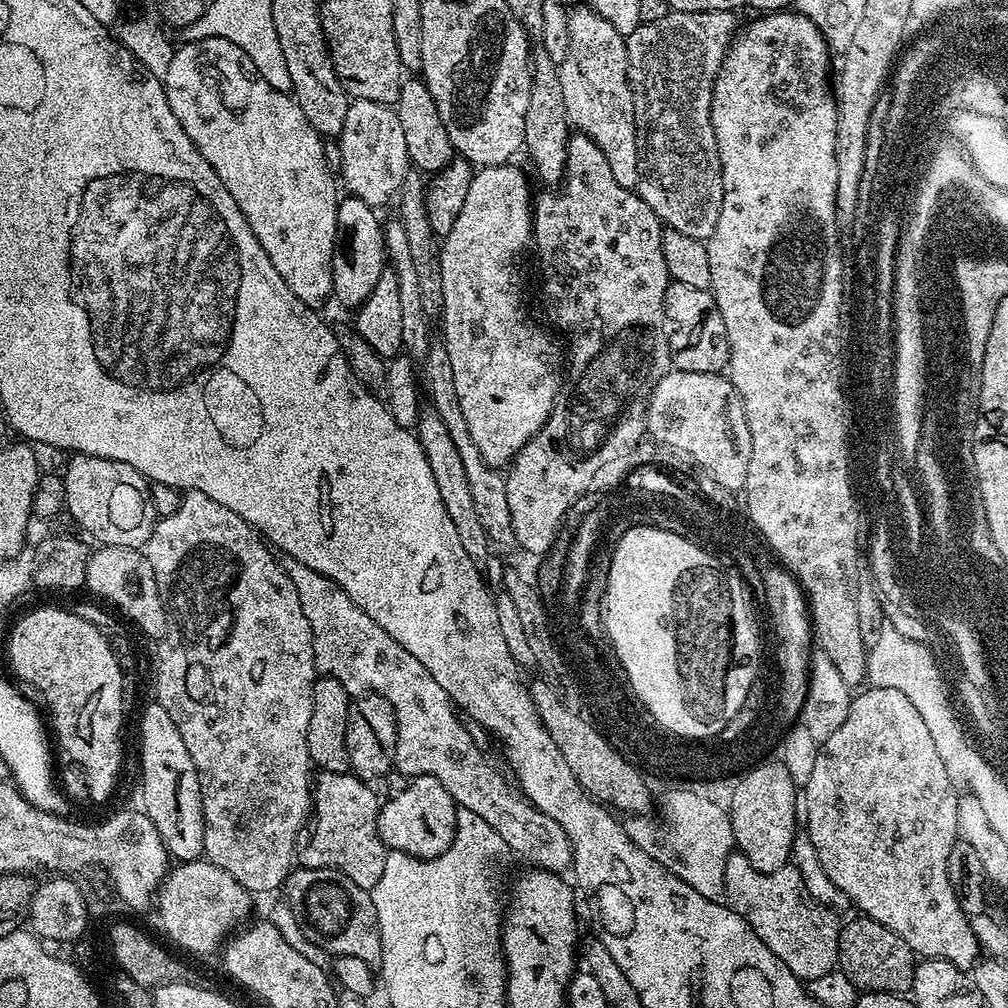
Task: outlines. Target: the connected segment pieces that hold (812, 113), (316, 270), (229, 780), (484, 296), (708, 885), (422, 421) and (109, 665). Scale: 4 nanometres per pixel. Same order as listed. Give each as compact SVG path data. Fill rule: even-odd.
M781 10L778 12L760 14L755 18L757 20L750 21L745 28L743 25L743 27L737 31L736 35L732 37L732 44L728 47L728 52L724 56L722 66L718 70L716 81L714 82L714 90L712 91L712 125L714 126L714 138L716 139L716 145L718 146L718 158L720 159L720 169L722 170L724 197L722 198L722 210L718 214L718 222L714 226L714 234L708 237L706 241L708 246L708 257L710 258L710 278L712 279L710 291L712 297L716 300L718 314L722 314L722 322L726 322L726 338L728 339L728 366L726 372L731 379L732 385L736 387L738 394L742 398L742 406L746 410L746 426L750 426L750 434L752 435L750 470L746 474L746 482L743 489L743 502L746 505L746 516L750 521L751 527L755 530L757 528L757 530L764 535L765 542L776 550L777 558L775 559L799 580L801 587L804 589L804 594L807 597L808 611L810 613L811 631L814 633L814 640L818 645L819 651L824 652L826 658L830 658L830 662L834 662L834 667L838 670L838 674L842 674L842 682L846 682L850 686L860 686L865 683L868 675L869 648L862 642L862 633L858 631L858 609L856 605L858 582L862 578L862 572L860 572L860 549L862 552L862 542L855 537L856 529L854 510L852 508L852 495L849 491L848 484L844 481L844 467L841 460L842 442L846 438L846 432L844 431L848 428L850 404L842 392L842 373L840 372L840 324L836 324L836 312L840 312L840 275L846 272L846 265L844 265L844 256L840 253L842 241L836 237L836 232L833 231L832 170L838 170L838 166L832 166L832 164L836 160L838 114L836 113L836 97L830 84L828 88L828 56L830 57L830 49L828 47L828 41L824 39L824 36L820 32L820 28L814 26L814 22L810 22L810 18L806 18L801 12L795 10Z
M226 38L181 43L175 49L162 83L166 102L170 110L174 110L174 118L178 118L182 130L186 130L186 138L194 142L202 158L210 162L214 174L222 178L222 186L230 190L230 198L238 202L238 210L242 210L274 270L282 274L282 282L286 282L302 302L319 309L320 304L332 296L332 255L336 252L338 203L337 181L333 169L332 172L328 169L328 156L324 153L325 137L310 124L295 98L274 90L274 86L258 74L254 62L250 62L234 42L226 42Z
M188 490L183 493L178 510L174 510L174 514L169 516L161 516L156 521L154 530L150 534L150 538L143 546L143 554L150 562L150 566L156 575L158 582L158 590L160 597L164 603L164 608L168 611L168 625L166 626L166 634L155 645L156 648L156 696L155 703L164 707L166 714L170 714L170 718L174 718L174 726L178 726L178 734L182 734L182 742L186 742L186 750L190 750L190 758L194 762L194 770L198 774L198 782L200 783L200 797L202 798L202 814L204 815L204 856L214 866L222 866L222 870L226 870L226 874L230 874L230 878L234 878L245 890L253 894L259 892L272 892L281 887L284 881L287 880L289 872L294 867L292 855L297 855L298 844L296 848L296 835L300 832L300 827L305 824L310 816L310 776L308 780L308 768L310 769L310 761L308 759L308 751L306 750L306 729L310 727L310 710L312 709L312 687L318 678L316 671L316 659L314 658L314 642L312 641L312 631L310 630L310 622L306 622L306 614L302 614L302 602L298 602L298 590L294 590L294 582L290 582L290 578L284 573L281 561L275 560L273 549L258 535L252 525L247 524L238 514L234 514L234 510L226 510L226 506L221 506L219 502L214 502L214 498L206 498L206 494L195 490Z
M515 163L495 164L489 168L481 167L475 173L470 182L470 190L466 193L466 203L462 205L462 214L454 222L454 230L443 237L440 246L440 257L442 258L442 298L444 299L444 310L442 321L444 320L444 335L442 341L446 350L449 351L450 363L454 368L454 383L458 398L461 400L463 417L470 428L470 437L478 446L478 451L489 466L507 465L512 457L523 448L538 430L550 418L552 405L556 403L556 397L562 387L562 364L560 368L560 348L552 341L552 336L540 324L535 324L528 317L528 312L524 309L524 296L520 293L520 255L524 252L524 247L529 247L532 240L532 206L533 197L528 197L528 180L524 177L524 172L520 168L515 168Z
M672 795L667 799L667 809L661 811L661 820L655 821L650 814L632 814L623 821L626 834L650 858L654 858L663 868L669 868L674 875L682 878L686 886L694 886L702 898L720 900L724 896L724 879L726 878L726 858L734 851L732 825L728 823L723 812L713 803L692 795Z
M421 411L414 431L420 438L420 445L426 454L426 462L430 462L430 474L434 474L434 482L438 485L438 494L442 494L446 514L450 514L450 522L454 522L454 530L458 530L458 538L462 541L462 547L466 549L466 554L470 554L470 558L477 566L483 565L483 560L488 556L490 539L481 519L478 518L477 507L470 492L470 483L466 478L465 467L462 466L461 455L458 454L453 439L447 433L445 423L442 422L442 418L436 411Z
M36 608L13 626L8 640L11 671L44 695L52 715L50 728L55 743L57 740L61 750L84 771L92 800L111 798L124 760L124 744L120 741L126 711L122 670L109 637L102 633L68 608Z

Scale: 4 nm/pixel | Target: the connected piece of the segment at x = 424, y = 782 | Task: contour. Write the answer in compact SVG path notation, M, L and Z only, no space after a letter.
M414 776L401 792L385 799L378 814L378 834L385 848L393 852L405 852L420 860L429 860L446 854L456 833L457 804L450 798L450 790L433 776Z

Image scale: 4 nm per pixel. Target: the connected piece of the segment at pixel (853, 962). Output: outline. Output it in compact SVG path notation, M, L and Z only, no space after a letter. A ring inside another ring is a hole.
M854 916L854 919L848 922L846 920L840 927L838 954L837 967L839 971L846 974L846 978L849 978L859 991L905 995L912 989L917 965L915 953L892 930L882 926L881 923L874 922L873 919L865 916Z

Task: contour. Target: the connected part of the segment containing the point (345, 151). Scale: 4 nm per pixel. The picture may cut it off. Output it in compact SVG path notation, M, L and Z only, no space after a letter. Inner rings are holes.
M352 100L348 105L348 109L346 110L346 120L339 134L338 143L340 143L340 172L338 168L338 176L342 181L342 184L342 179L344 179L344 184L346 187L348 187L348 189L346 189L347 195L356 196L362 202L366 202L368 205L370 205L371 208L377 210L383 209L383 204L386 203L391 196L393 199L393 197L399 193L401 186L404 184L406 174L410 170L410 165L408 163L408 151L406 150L406 137L402 135L402 125L398 123L395 107L386 104L379 104L378 102L370 102L369 100Z

